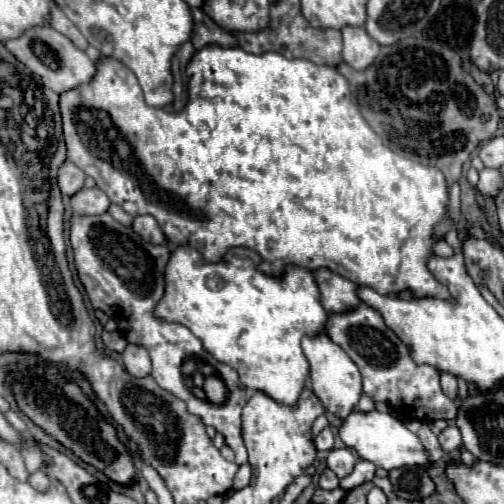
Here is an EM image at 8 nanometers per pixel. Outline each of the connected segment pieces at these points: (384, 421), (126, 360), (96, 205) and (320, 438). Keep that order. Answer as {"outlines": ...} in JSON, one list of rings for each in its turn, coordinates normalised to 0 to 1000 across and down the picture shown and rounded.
{"outlines":[[[[700,815],[696,827],[688,827],[677,843],[677,871],[685,875],[688,887],[704,891],[720,911],[736,915],[744,927],[760,927],[768,935],[776,931],[792,931],[792,927],[843,927],[851,931],[859,919],[851,911],[851,899],[843,895],[835,871],[812,855],[788,827],[780,827],[776,819],[752,819],[752,815],[736,815],[736,819],[712,819]]],[[[252,685],[248,696],[240,700],[240,716],[248,732],[268,744],[268,748],[288,748],[300,740],[300,716],[292,704],[292,692],[280,685]]],[[[165,375],[149,391],[141,391],[141,411],[153,427],[204,427],[216,419],[216,391],[196,375]]],[[[641,851],[629,863],[629,895],[653,895],[661,887],[661,859],[657,851]]]]}

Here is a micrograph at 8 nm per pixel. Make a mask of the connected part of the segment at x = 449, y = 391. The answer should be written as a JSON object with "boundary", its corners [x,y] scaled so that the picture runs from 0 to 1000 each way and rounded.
{"boundary":[[[875,740],[875,768],[879,768],[879,780],[895,792],[895,796],[907,796],[911,788],[911,776],[907,776],[907,752],[891,740]]]}

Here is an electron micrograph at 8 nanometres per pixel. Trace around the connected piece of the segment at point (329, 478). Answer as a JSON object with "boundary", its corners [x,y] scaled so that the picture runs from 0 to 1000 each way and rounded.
{"boundary":[[[645,931],[633,942],[633,966],[645,970],[645,974],[661,974],[661,970],[673,966],[673,950],[665,946],[665,938],[657,938],[657,931]]]}

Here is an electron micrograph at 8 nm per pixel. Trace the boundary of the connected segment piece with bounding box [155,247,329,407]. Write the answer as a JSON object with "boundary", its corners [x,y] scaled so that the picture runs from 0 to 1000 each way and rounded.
{"boundary":[[[351,490],[331,522],[331,573],[323,597],[308,609],[308,625],[379,653],[411,700],[474,740],[474,756],[486,772],[518,776],[554,804],[585,808],[613,748],[613,720],[601,704],[597,673],[645,661],[653,621],[637,605],[633,569],[617,538],[573,526],[562,550],[534,550],[514,538],[514,518],[518,510],[498,494],[458,494],[442,522],[411,522],[391,494]]]}

